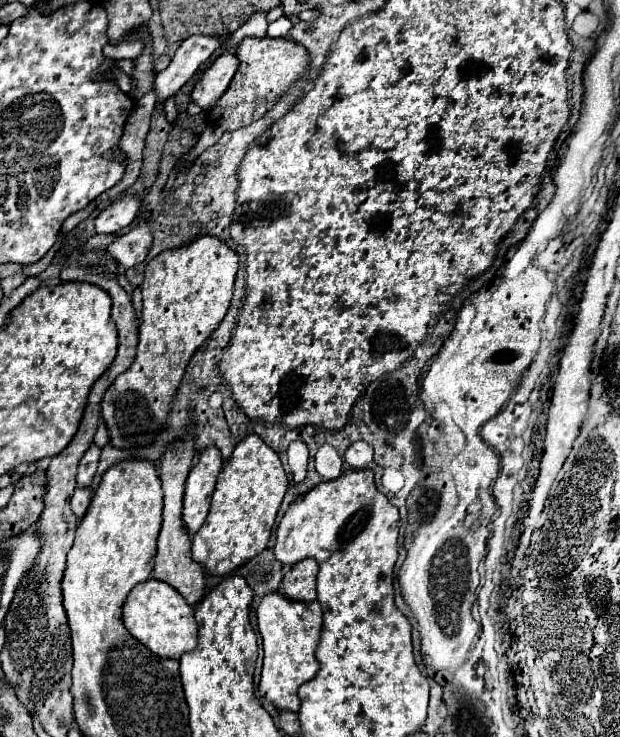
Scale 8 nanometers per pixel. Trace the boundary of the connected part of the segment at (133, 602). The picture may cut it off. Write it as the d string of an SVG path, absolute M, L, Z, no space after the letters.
M149 579L129 593L123 605L123 623L127 631L139 643L145 643L157 657L179 659L183 653L197 647L197 621L193 617L193 607L187 605L171 585L157 579Z

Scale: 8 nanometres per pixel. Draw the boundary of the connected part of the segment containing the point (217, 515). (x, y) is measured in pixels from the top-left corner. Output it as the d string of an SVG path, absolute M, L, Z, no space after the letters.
M255 433L241 439L217 477L211 509L193 537L193 557L213 575L227 575L267 547L289 479L279 455Z

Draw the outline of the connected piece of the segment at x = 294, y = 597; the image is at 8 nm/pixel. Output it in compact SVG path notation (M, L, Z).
M303 559L297 565L293 565L279 587L279 593L285 595L291 601L315 601L317 591L315 591L315 577L317 577L317 561L315 559Z

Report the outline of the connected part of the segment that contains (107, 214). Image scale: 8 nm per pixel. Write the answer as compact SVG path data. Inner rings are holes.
M123 197L121 201L103 209L95 221L97 233L115 233L125 229L139 213L139 199L137 197Z

